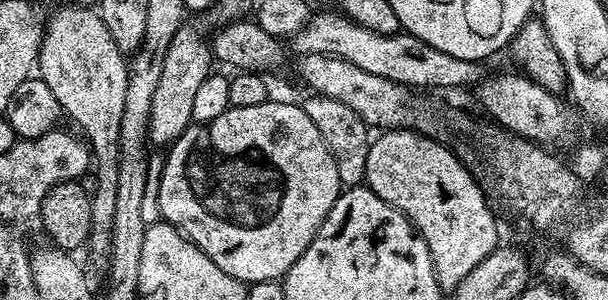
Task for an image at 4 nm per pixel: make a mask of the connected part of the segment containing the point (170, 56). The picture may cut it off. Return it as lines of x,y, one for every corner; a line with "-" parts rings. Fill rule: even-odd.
191,25
182,26
178,33
174,33
170,47
166,49
162,77
158,77
158,89
154,89
154,101
150,105
148,137
153,144
171,145
182,132
189,130
194,96
202,86
202,81
206,81
213,74
212,63
214,64
214,56
209,40
204,40

